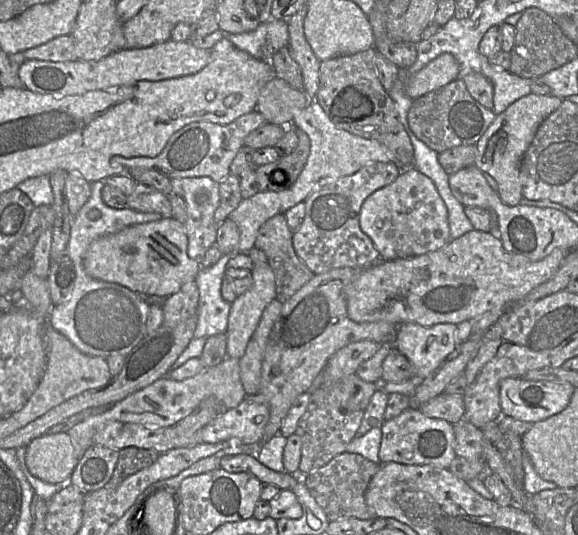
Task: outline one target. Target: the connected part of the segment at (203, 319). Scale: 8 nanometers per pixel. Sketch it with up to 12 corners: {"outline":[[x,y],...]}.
{"outline":[[223,254],[201,268],[195,282],[199,306],[194,338],[228,329],[231,303],[221,295],[226,265]]}

